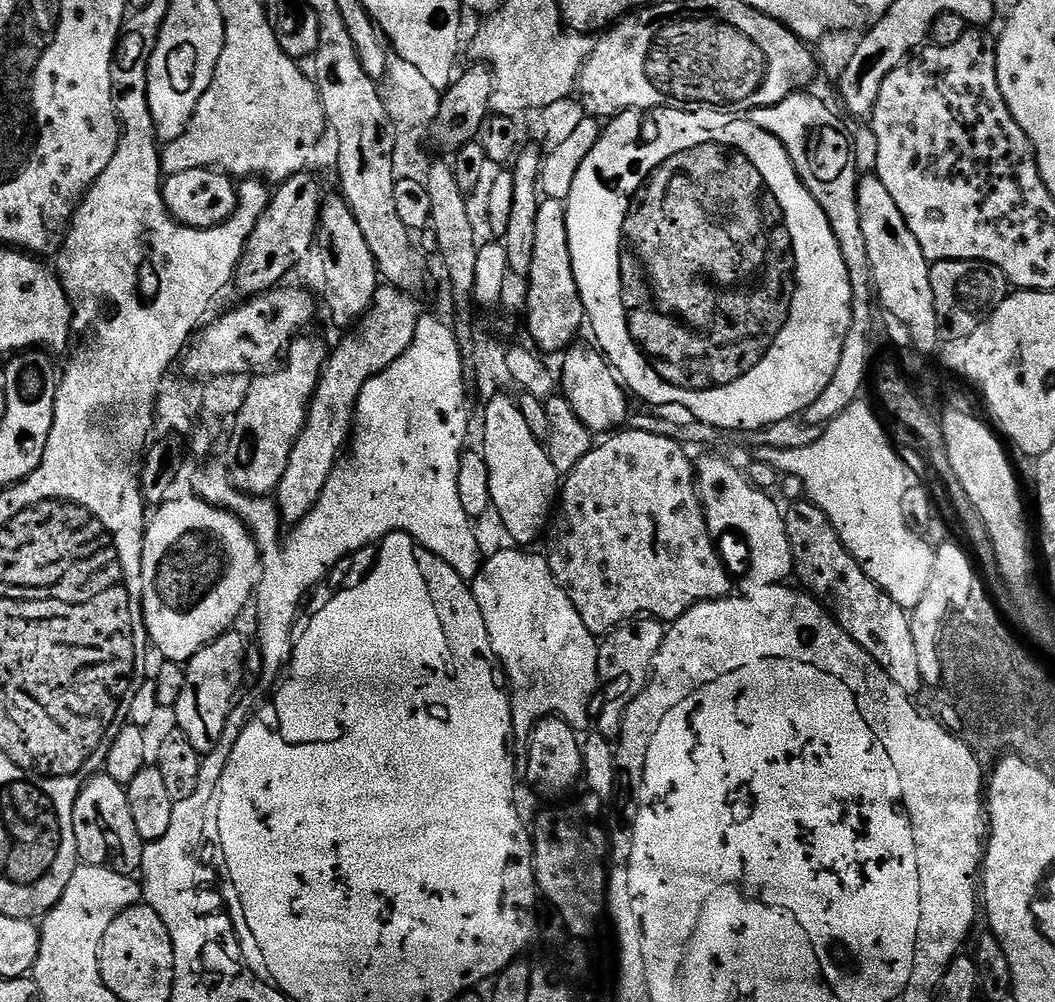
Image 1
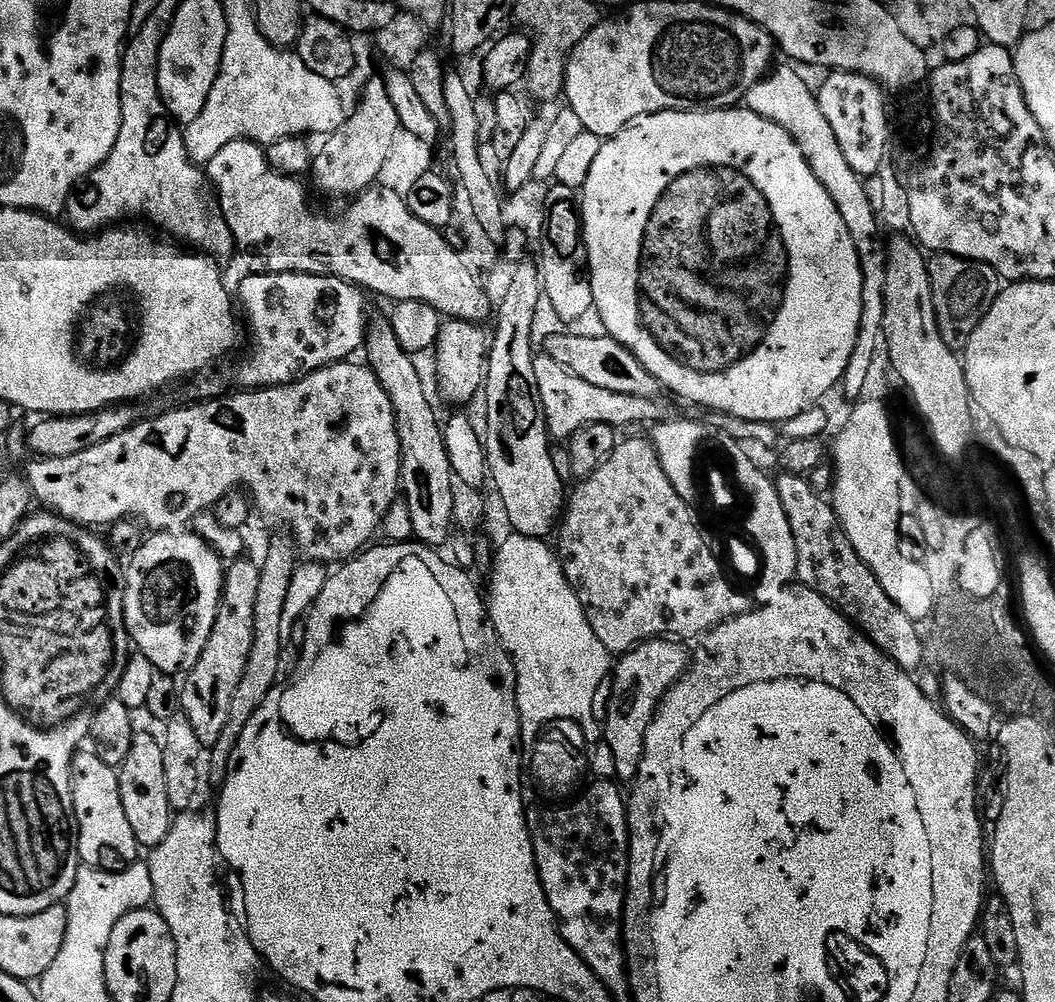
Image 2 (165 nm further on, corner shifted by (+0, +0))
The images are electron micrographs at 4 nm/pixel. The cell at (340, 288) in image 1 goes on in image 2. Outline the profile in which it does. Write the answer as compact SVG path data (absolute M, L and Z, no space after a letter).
M373 315L370 331L366 336L367 367L382 384L382 390L394 406L394 418L398 430L398 442L402 462L400 463L400 483L402 496L408 506L413 537L421 544L440 546L454 531L455 510L453 478L450 457L446 452L444 430L441 421L436 421L437 409L426 398L425 389L418 373L414 370L412 357L402 350L394 335L391 319Z

